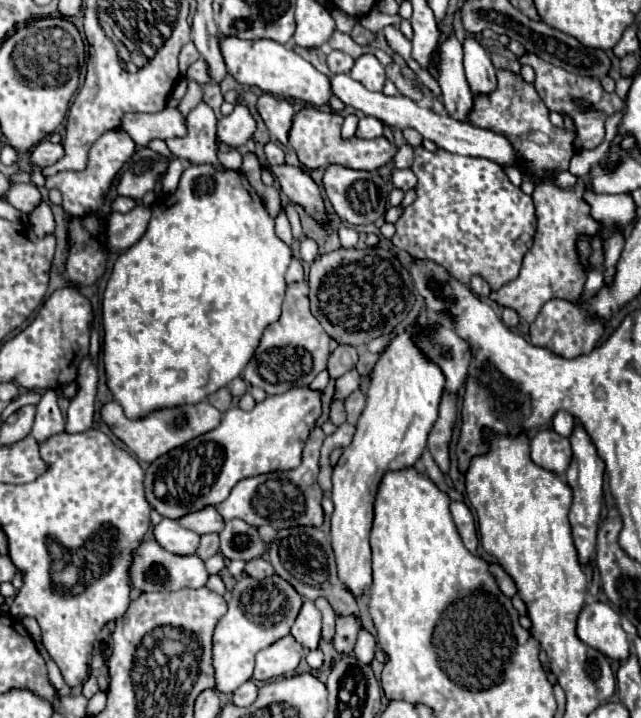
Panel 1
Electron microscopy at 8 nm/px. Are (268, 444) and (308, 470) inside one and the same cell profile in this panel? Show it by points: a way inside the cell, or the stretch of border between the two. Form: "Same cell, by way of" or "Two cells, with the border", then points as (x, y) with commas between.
Two cells, with the border (234, 487), (244, 478), (297, 468), (301, 464), (303, 449), (310, 435), (310, 430), (315, 426)

